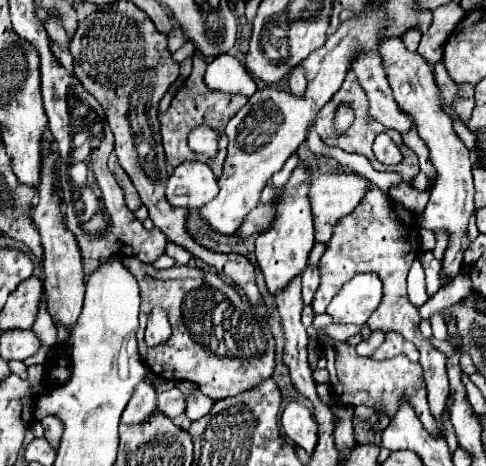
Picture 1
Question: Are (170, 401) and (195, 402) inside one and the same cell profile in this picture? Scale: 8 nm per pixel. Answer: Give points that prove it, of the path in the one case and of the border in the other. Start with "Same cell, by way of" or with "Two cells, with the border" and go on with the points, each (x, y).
Two cells, with the border (184, 415), (186, 410), (185, 393)

